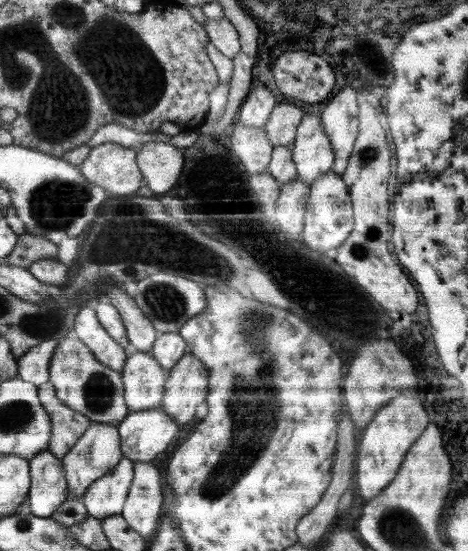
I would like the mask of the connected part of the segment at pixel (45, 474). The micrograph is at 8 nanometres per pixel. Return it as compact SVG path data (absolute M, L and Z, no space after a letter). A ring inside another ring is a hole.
M51 451L36 453L30 461L30 513L50 517L69 495L63 463Z

